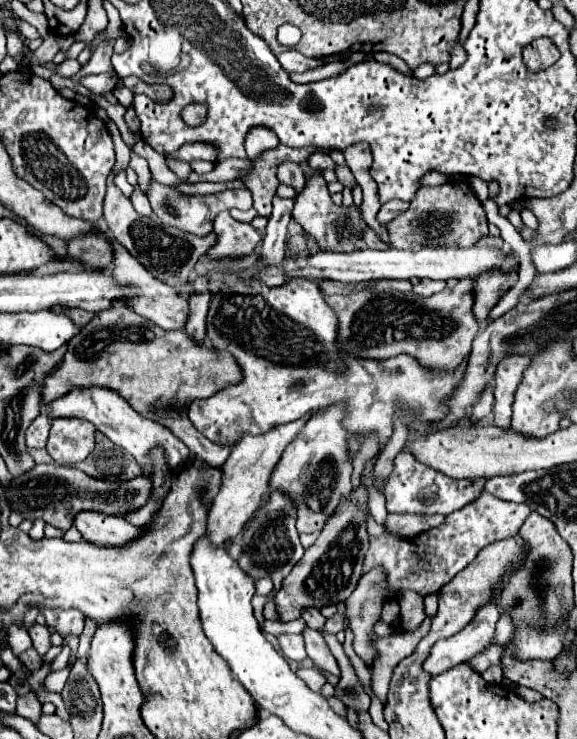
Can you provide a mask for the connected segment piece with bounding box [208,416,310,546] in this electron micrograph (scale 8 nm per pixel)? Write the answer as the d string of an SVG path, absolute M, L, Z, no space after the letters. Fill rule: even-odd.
M310 416L306 420L296 420L294 424L284 424L282 428L272 428L262 436L242 436L238 444L232 446L228 460L222 466L222 486L218 496L212 502L208 514L208 534L216 546L226 546L244 530L244 524L254 516L254 512L262 506L266 492L266 484L270 484L270 472L274 472L274 464L278 464L284 448L302 432Z

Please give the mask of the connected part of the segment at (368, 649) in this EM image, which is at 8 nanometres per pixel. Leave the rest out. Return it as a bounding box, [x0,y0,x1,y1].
[346,568,386,664]

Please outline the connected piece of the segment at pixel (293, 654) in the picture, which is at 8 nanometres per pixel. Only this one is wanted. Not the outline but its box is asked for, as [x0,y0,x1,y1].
[278,634,306,662]

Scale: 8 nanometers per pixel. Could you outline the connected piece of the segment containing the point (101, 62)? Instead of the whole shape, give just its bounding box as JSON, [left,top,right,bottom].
[70,46,113,84]

